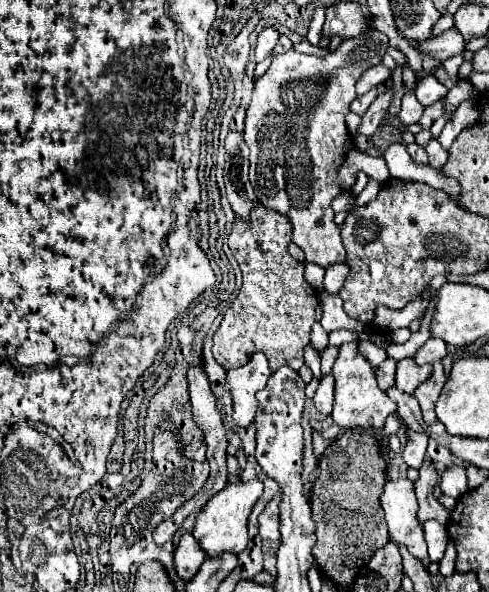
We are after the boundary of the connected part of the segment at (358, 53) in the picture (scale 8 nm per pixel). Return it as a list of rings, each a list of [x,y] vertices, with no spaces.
[[[365,31],[355,39],[345,39],[333,53],[325,57],[315,55],[301,55],[297,51],[287,51],[283,55],[273,57],[271,67],[265,75],[255,81],[253,97],[247,107],[245,117],[245,141],[251,149],[251,167],[249,179],[255,187],[257,199],[291,219],[293,225],[293,243],[297,243],[305,259],[309,263],[329,267],[333,263],[345,263],[345,247],[341,243],[339,225],[333,223],[333,209],[329,207],[331,201],[351,189],[355,185],[357,173],[365,171],[369,177],[385,183],[389,179],[389,171],[383,157],[369,157],[357,149],[353,143],[347,127],[345,117],[349,113],[351,101],[357,97],[355,83],[357,79],[371,67],[379,65],[383,55],[387,53],[389,39],[379,31]]]

